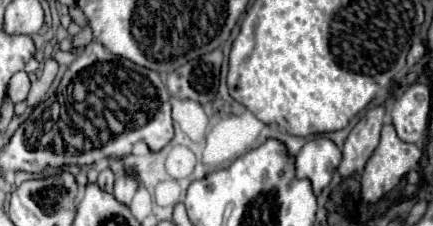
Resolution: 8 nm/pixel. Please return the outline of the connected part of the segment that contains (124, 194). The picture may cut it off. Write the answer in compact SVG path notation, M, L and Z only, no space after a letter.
M121 176L117 182L115 182L115 188L113 188L113 196L117 202L123 202L125 206L131 204L131 198L137 190L137 180L131 178L131 176Z

